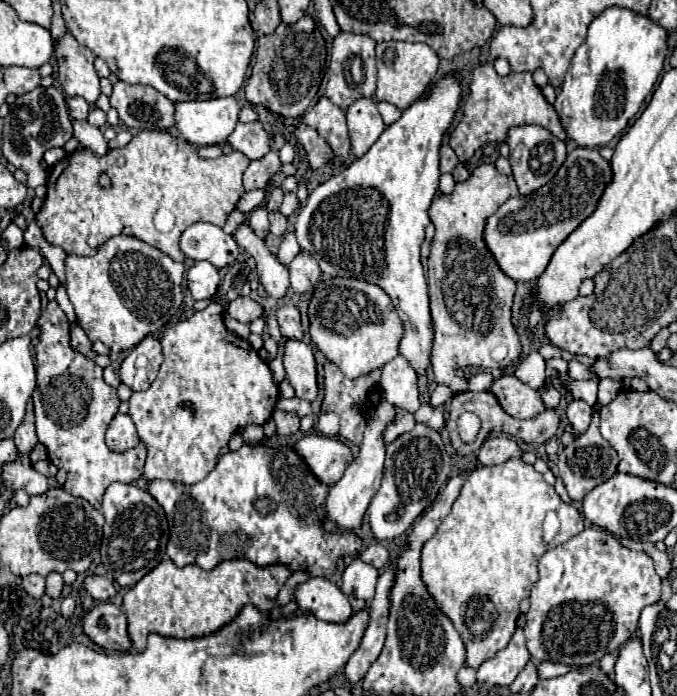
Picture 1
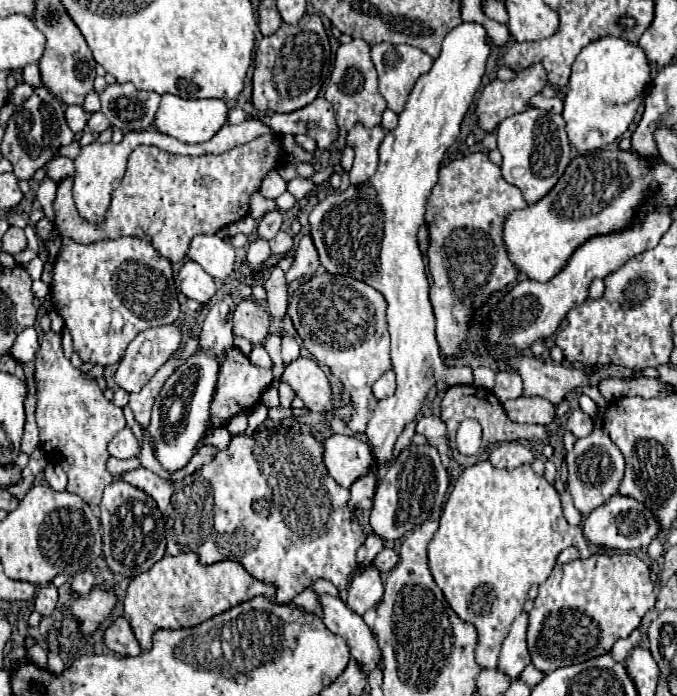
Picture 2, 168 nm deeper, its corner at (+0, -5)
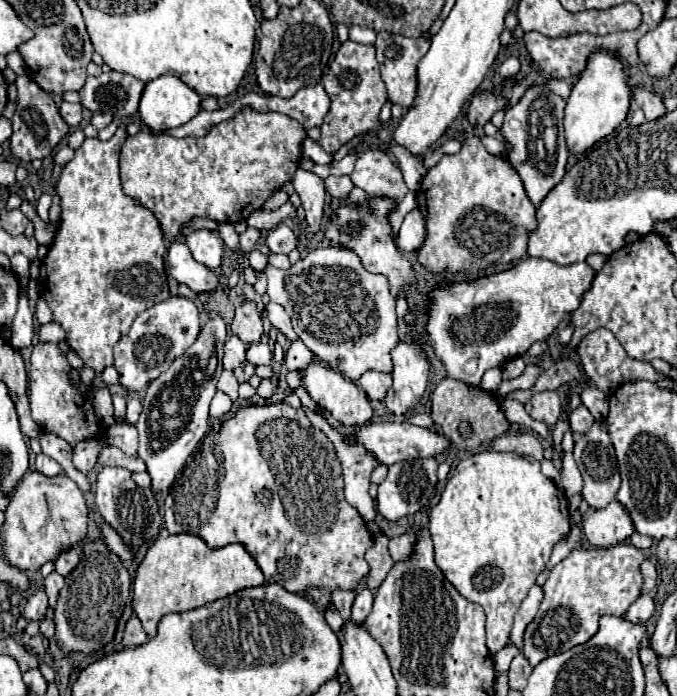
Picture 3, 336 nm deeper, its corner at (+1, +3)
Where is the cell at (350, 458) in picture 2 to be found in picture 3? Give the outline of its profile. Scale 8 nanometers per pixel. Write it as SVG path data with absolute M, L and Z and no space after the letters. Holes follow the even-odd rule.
M367 423L355 429L355 433L351 435L351 441L363 445L383 465L393 465L397 461L411 459L411 457L427 457L427 455L437 457L441 451L451 449L451 441L445 435L433 433L429 429L423 429L411 423L377 423L377 425Z

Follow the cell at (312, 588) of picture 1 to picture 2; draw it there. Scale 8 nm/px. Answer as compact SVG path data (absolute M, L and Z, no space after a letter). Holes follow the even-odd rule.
M322 595L320 597L324 609L324 625L334 633L340 635L350 647L350 659L360 665L364 675L376 671L382 663L382 653L376 643L372 629L364 623L360 615L356 615L342 599Z

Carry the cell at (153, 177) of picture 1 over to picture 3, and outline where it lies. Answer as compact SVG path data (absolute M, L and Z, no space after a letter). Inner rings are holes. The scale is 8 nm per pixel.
M241 111L235 119L223 121L201 139L175 139L169 135L141 131L137 135L129 135L121 149L121 187L125 195L129 195L141 207L153 211L165 239L175 241L181 235L185 223L189 223L193 217L205 217L219 223L235 223L245 219L245 209L247 217L253 211L261 209L273 191L291 181L291 175L299 167L299 151L303 139L305 131L295 119L279 113L255 111Z

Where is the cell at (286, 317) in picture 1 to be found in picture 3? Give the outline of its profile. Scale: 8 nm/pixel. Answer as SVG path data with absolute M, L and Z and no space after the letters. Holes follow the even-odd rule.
M301 339L291 341L287 353L285 353L285 365L289 371L295 371L299 367L307 367L307 363L313 361L313 353L305 347L305 343Z

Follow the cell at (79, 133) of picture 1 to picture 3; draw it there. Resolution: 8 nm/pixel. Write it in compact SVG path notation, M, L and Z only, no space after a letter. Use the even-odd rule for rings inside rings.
M119 125L119 129L109 141L85 139L83 145L75 151L73 161L63 167L57 183L57 195L61 197L61 225L57 229L55 241L49 247L47 257L41 261L41 273L37 281L39 295L51 307L53 319L63 325L69 347L95 373L101 373L105 367L113 365L113 347L131 329L135 317L141 311L171 297L163 261L165 243L159 223L151 211L143 209L139 203L135 203L121 191L119 151L125 139L125 125Z

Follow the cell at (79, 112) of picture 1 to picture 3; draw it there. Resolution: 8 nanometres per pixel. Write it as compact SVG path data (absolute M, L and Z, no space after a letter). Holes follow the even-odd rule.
M63 103L59 107L59 113L61 113L61 117L65 119L65 123L69 127L79 127L81 115L83 115L83 107L79 103Z

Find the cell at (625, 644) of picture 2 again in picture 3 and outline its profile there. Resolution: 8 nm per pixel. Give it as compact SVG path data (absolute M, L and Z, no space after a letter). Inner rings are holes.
M643 593L631 607L629 607L629 611L627 611L627 621L629 623L635 623L635 625L645 625L651 617L653 617L653 613L655 613L655 605L653 605L653 599L651 599L651 595L647 595L647 593Z

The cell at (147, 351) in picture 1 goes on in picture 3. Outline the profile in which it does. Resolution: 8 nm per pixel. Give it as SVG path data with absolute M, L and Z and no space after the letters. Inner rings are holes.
M171 297L163 303L157 303L155 307L143 311L131 325L129 335L121 337L115 345L115 369L119 371L119 383L127 391L141 391L151 383L151 379L157 379L171 361L183 351L195 343L199 335L201 323L199 323L199 311L197 305L185 297Z

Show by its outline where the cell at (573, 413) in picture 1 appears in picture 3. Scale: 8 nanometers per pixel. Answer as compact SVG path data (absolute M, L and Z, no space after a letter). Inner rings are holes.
M579 405L577 409L573 409L569 413L569 425L571 425L571 431L575 431L575 433L587 433L593 425L593 415L589 413L587 407Z

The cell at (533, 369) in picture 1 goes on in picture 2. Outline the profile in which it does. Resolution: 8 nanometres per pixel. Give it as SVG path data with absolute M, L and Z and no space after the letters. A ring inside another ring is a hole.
M500 371L496 373L496 385L492 391L500 399L500 403L518 399L522 395L522 379L516 371Z

